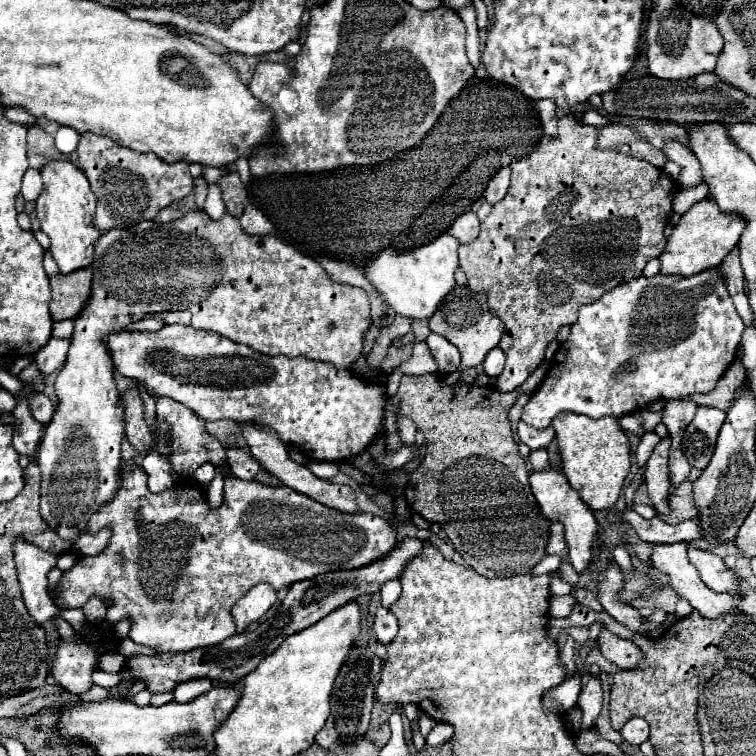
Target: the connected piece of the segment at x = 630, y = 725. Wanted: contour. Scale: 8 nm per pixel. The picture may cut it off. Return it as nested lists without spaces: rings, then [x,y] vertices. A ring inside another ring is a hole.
[[[631,718],[623,728],[621,728],[621,736],[625,738],[625,742],[639,746],[649,738],[649,724],[643,718]]]

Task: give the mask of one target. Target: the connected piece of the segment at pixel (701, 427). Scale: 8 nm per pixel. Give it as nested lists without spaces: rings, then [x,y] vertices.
[[[705,406],[697,408],[695,418],[689,422],[683,434],[685,456],[693,468],[703,470],[709,464],[723,422],[725,422],[723,410],[705,408]]]

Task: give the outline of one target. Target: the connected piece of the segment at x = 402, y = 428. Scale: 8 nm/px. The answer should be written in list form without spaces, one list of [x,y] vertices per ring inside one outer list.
[[[401,416],[397,418],[397,432],[401,436],[403,446],[413,446],[415,444],[415,434],[417,434],[417,426],[413,424],[413,420]]]

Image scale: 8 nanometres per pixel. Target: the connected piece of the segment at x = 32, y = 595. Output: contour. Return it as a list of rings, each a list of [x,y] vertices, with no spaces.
[[[17,540],[15,564],[19,572],[23,602],[35,624],[43,626],[47,620],[59,614],[59,608],[51,602],[47,592],[47,572],[57,564],[57,556],[51,556],[49,552],[25,540]]]

